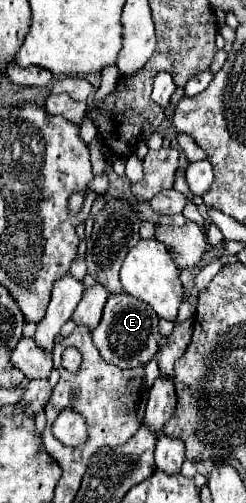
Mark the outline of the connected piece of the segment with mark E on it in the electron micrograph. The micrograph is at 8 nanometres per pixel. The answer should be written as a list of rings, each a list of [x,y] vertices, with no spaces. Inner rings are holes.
[[[125,292],[121,294],[109,294],[105,308],[103,308],[103,318],[99,326],[93,330],[93,344],[99,348],[101,356],[119,366],[119,368],[133,368],[139,362],[149,362],[157,350],[159,350],[159,316],[153,312],[153,308]]]

